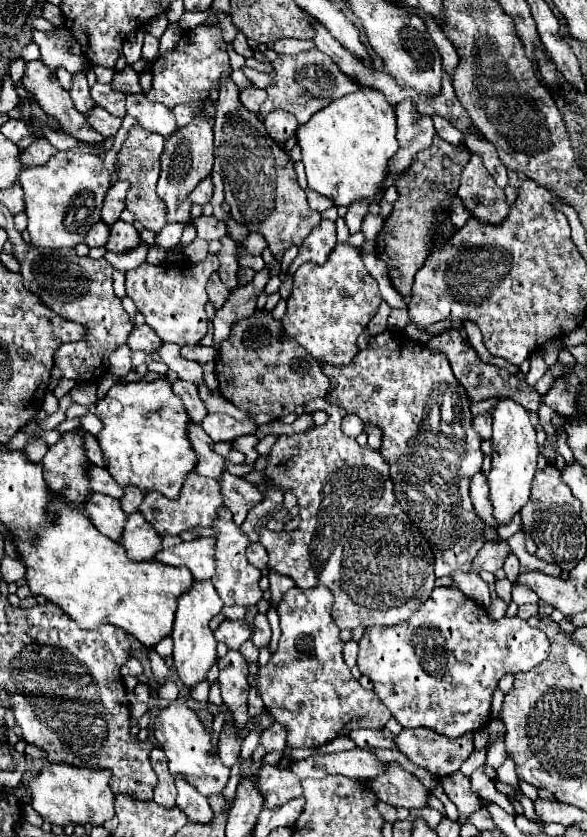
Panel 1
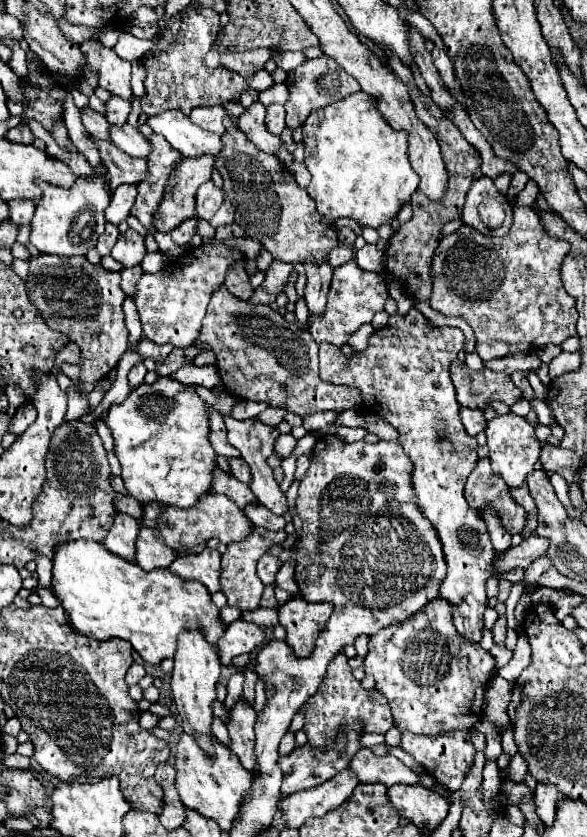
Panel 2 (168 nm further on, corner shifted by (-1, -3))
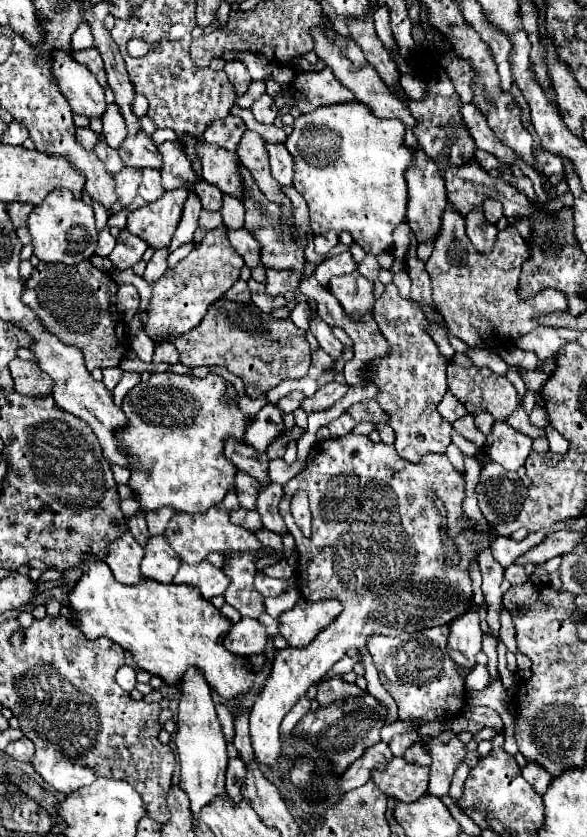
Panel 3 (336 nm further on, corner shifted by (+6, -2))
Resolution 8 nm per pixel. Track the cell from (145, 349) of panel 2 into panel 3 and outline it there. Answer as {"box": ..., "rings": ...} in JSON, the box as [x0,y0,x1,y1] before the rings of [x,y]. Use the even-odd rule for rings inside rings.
{"box":[153,344,179,364],"rings":[[[161,344],[159,348],[155,348],[155,356],[153,362],[165,362],[165,364],[177,364],[179,362],[179,354],[171,344]]]}

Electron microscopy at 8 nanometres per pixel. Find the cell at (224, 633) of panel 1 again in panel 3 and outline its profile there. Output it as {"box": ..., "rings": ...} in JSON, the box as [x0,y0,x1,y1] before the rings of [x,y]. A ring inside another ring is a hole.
{"box":[225,618,267,656],"rings":[[[241,618],[241,622],[233,624],[231,632],[225,638],[225,648],[239,656],[263,654],[267,644],[265,626],[253,618]]]}

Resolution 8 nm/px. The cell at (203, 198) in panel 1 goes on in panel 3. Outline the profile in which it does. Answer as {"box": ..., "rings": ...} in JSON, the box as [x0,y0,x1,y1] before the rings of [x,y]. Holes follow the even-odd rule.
{"box":[193,180,223,212],"rings":[[[201,180],[199,184],[195,184],[193,190],[199,194],[203,208],[207,208],[207,210],[211,210],[211,212],[221,210],[221,204],[223,204],[223,192],[221,192],[219,188],[215,188],[215,186],[211,186],[209,182]]]}

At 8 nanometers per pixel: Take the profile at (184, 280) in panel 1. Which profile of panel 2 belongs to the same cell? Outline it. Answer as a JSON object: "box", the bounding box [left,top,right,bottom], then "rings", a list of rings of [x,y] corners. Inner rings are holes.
{"box":[134,245,244,349],"rings":[[[202,245],[190,249],[184,259],[170,263],[158,273],[144,273],[142,279],[136,283],[134,295],[144,335],[158,345],[170,343],[182,349],[194,345],[194,341],[200,337],[202,319],[206,315],[206,307],[214,289],[218,289],[218,283],[224,281],[226,269],[242,257],[244,255],[238,249],[230,249],[224,245]]]}

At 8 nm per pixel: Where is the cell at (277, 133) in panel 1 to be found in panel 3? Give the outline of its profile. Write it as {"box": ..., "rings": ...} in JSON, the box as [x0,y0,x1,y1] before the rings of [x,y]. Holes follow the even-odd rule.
{"box":[251,94,277,124],"rings":[[[263,94],[259,100],[253,102],[251,112],[253,112],[253,116],[255,116],[257,122],[261,122],[261,124],[273,124],[273,120],[277,116],[277,106],[275,106],[275,102],[273,102],[273,98],[269,94]]]}

